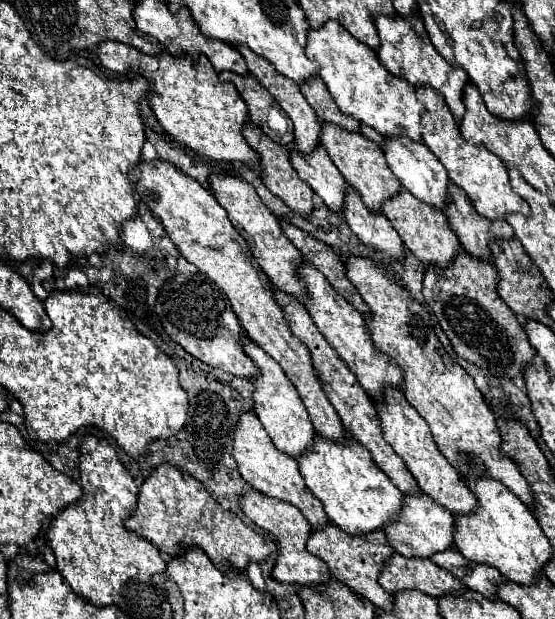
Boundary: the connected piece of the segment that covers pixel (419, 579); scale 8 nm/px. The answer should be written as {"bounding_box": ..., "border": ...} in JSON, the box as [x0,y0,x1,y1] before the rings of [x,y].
{"bounding_box":[380,553,466,597],"border":[[[394,553],[382,569],[380,585],[388,593],[398,593],[402,589],[418,589],[430,597],[442,597],[446,593],[462,593],[466,587],[456,577],[452,577],[442,567],[434,565],[430,559],[404,559]]]}

